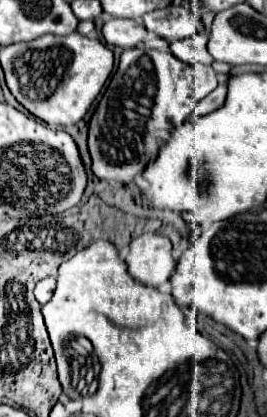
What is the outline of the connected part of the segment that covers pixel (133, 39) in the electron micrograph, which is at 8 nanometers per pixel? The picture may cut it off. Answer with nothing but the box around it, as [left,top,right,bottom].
[101,19,147,49]

